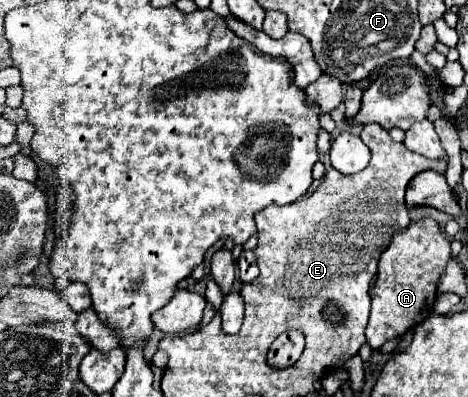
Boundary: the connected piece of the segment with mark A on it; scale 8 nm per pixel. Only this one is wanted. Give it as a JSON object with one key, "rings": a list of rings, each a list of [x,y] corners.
{"rings":[[[432,217],[410,221],[410,225],[394,233],[388,249],[382,253],[372,289],[370,329],[366,329],[366,343],[380,349],[384,343],[402,337],[412,327],[420,325],[432,315],[438,295],[438,281],[450,259],[450,241],[444,237],[440,225]]]}

